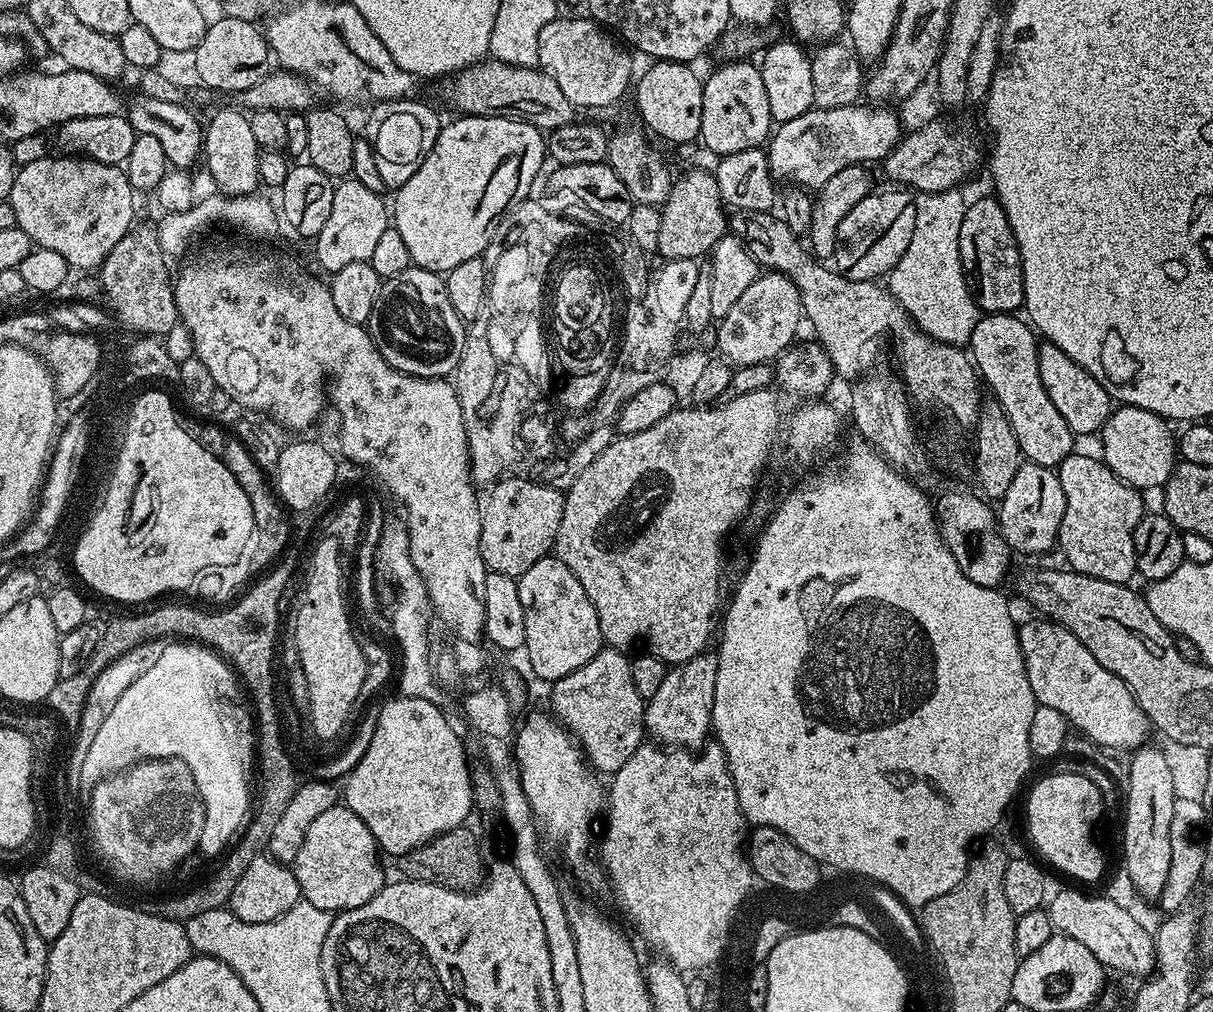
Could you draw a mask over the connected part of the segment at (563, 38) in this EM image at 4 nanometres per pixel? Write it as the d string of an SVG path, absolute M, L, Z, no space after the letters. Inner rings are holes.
M557 16L542 28L538 36L537 65L580 110L610 106L623 96L627 88L629 91L633 79L629 55L631 53L609 31L586 16Z

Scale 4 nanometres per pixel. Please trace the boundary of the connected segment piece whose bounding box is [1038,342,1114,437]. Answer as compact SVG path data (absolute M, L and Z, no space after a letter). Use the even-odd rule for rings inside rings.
M1044 342L1038 347L1038 378L1042 378L1042 386L1046 386L1046 394L1050 394L1050 402L1058 409L1058 414L1066 418L1066 426L1077 437L1099 433L1108 421L1114 407L1114 401L1108 391L1070 354L1062 354L1058 346Z

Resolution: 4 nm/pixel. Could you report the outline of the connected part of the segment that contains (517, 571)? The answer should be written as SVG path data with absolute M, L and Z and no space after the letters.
M508 476L497 479L491 485L488 501L485 499L480 513L480 553L489 572L520 577L534 566L543 556L553 551L558 534L558 526L562 522L564 509L564 492L559 487L547 482L523 480L520 476Z

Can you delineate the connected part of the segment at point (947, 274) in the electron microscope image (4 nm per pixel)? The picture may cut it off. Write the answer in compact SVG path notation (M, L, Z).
M960 190L922 192L915 197L914 234L910 234L910 246L906 246L906 254L902 254L900 261L893 266L886 277L886 287L892 297L907 310L909 318L927 336L941 340L944 344L957 346L967 345L971 341L976 321L982 315L966 286L958 250L958 230L962 230L962 218L966 207L966 199L964 200L962 193Z

